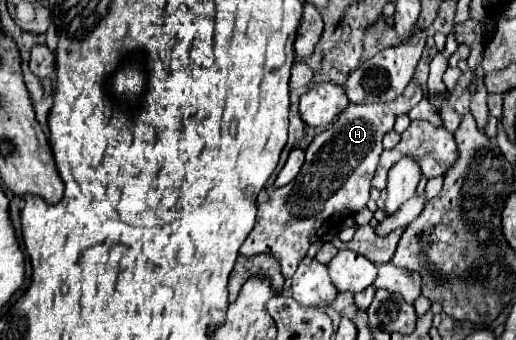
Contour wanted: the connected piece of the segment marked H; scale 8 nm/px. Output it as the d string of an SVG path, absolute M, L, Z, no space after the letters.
M410 81L404 93L390 101L390 105L348 105L328 129L312 139L296 179L284 187L270 187L266 191L268 201L258 205L256 225L242 243L240 255L254 257L258 253L270 253L280 263L282 277L292 277L316 239L322 239L324 233L334 229L340 217L348 215L348 209L354 215L366 207L370 181L382 153L382 137L394 127L396 115L408 113L422 97L422 87Z

